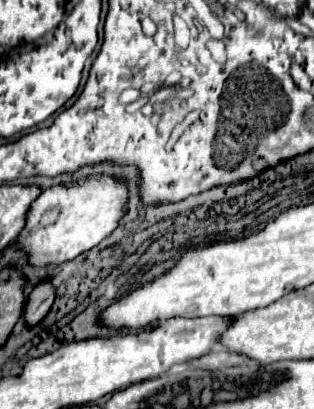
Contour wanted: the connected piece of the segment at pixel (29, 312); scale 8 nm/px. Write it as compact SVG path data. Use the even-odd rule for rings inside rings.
M40 281L28 301L26 301L26 307L24 307L24 317L26 317L26 323L32 327L36 323L40 323L40 319L46 317L46 313L50 311L50 305L54 301L54 285L50 281Z

